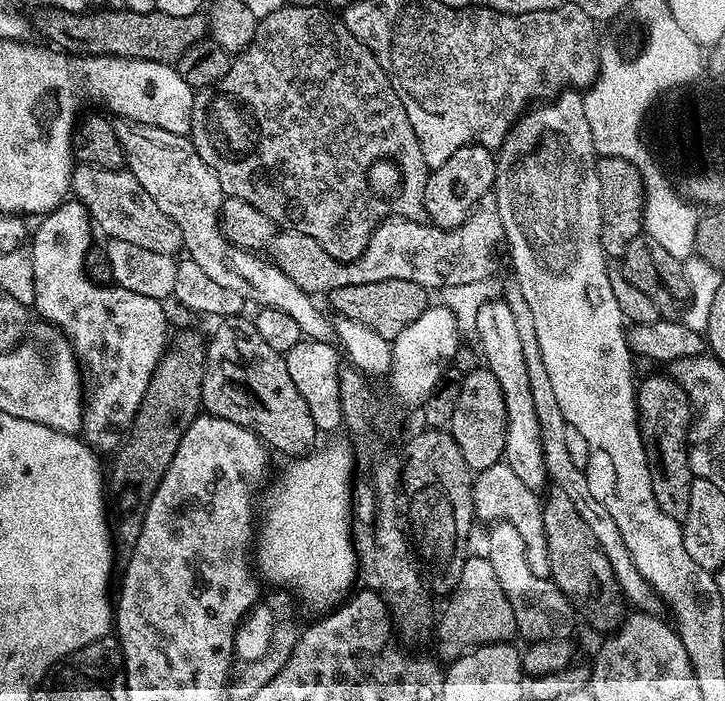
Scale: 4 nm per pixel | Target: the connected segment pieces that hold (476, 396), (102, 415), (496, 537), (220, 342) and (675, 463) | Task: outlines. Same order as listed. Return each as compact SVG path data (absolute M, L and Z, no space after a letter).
M476 366L472 371L463 373L462 394L458 394L458 410L454 410L450 431L454 442L458 442L458 450L462 450L462 458L466 458L466 466L473 473L501 463L507 425L506 398L502 398L498 378L494 378L487 366Z
M65 199L63 204L47 213L37 224L40 225L34 228L30 236L36 295L34 308L35 311L40 311L41 321L53 324L67 336L72 351L76 353L81 365L87 371L89 368L94 375L100 376L100 389L96 392L96 404L100 408L85 407L82 436L93 449L101 450L100 448L106 447L111 442L112 431L115 428L127 429L136 417L138 406L146 394L146 386L156 369L156 363L160 361L160 356L170 339L168 316L164 313L165 305L154 298L134 294L134 290L96 284L89 280L84 273L84 259L86 250L94 244L92 240L94 225L88 216L86 206L82 206L79 200Z
M505 520L493 523L489 528L492 529L488 532L486 555L490 566L494 566L494 574L498 574L498 582L502 582L502 590L506 590L506 598L510 598L517 633L521 637L524 635L528 642L571 637L573 606L552 579L538 578L538 574L530 570L522 534L518 534L518 530L514 530L514 526Z
M247 315L226 316L219 321L216 333L210 336L206 347L208 357L204 363L202 378L202 408L207 415L226 418L226 422L234 422L246 430L250 430L264 441L269 449L277 448L280 452L289 452L295 458L307 453L318 437L318 429L314 426L314 418L310 418L310 406L306 406L306 398L298 394L298 386L290 379L290 370L286 370L284 353L273 350L258 334L255 323L247 320Z
M671 375L648 376L644 381L642 379L639 381L636 389L636 411L640 422L640 437L644 439L648 459L650 482L654 486L654 498L658 498L658 506L662 506L662 510L670 514L670 518L683 522L686 510L690 510L690 486L694 479L688 461L688 433L694 419L692 403L688 401L688 396L680 383L672 379Z

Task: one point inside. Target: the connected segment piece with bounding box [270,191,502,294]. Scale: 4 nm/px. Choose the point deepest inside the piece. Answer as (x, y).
(400, 248)

